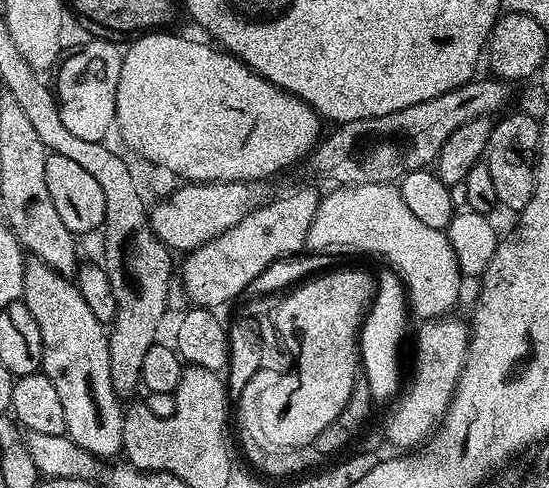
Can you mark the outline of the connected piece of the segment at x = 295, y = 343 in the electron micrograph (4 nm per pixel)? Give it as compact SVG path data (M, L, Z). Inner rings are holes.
M342 269L336 272L326 271L313 279L303 280L285 294L287 297L282 302L277 302L272 317L274 328L280 339L282 336L283 347L295 353L294 369L271 381L250 381L240 398L241 404L246 404L247 411L254 413L254 417L246 421L249 432L268 445L300 447L314 444L316 435L320 435L320 431L324 431L324 427L328 427L328 423L332 423L332 419L344 411L344 403L348 403L354 385L360 379L359 330L372 300L372 277L362 269Z

